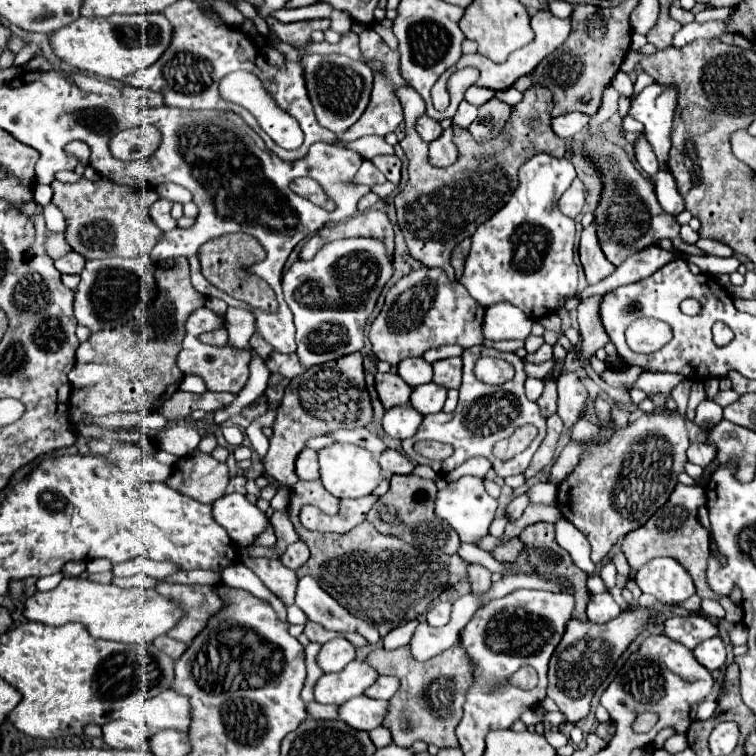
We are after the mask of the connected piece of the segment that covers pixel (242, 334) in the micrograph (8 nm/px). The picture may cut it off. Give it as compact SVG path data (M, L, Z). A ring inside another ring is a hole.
M228 307L226 311L228 319L228 333L230 339L228 343L242 349L248 345L248 339L254 335L254 313L250 309L240 309L240 307Z

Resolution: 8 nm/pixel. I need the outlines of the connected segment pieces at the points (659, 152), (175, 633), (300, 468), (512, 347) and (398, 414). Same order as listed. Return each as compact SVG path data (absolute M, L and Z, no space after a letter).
M650 85L646 87L630 107L634 119L642 121L646 127L646 139L658 157L660 169L668 169L668 151L670 151L670 131L672 117L678 105L678 89L674 85Z
M160 583L156 587L162 595L180 603L186 609L186 619L182 619L168 635L186 645L192 643L194 635L206 627L208 619L226 607L226 601L218 595L216 585L170 585Z
M304 449L296 459L296 475L300 479L318 479L318 455L314 449Z
M488 339L484 340L484 347L494 348L501 352L515 352L519 348L524 347L524 341L512 340L512 341L499 341L493 342Z
M400 405L400 407L392 407L386 411L384 415L384 431L394 437L394 439L406 439L416 435L418 427L422 423L422 415L418 411L414 411L410 405Z

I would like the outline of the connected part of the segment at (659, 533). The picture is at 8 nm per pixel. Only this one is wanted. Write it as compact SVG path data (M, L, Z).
M678 483L674 493L670 495L666 507L658 509L658 515L654 515L650 519L650 523L642 525L638 531L632 531L630 535L624 537L622 541L622 551L628 559L630 565L630 573L628 579L634 579L634 575L638 573L638 569L648 563L650 559L656 557L672 557L678 559L678 563L682 563L682 567L688 571L688 575L694 581L696 593L700 599L714 599L720 601L722 607L726 609L726 621L730 623L738 623L742 619L742 609L738 605L734 605L728 597L714 597L714 593L710 591L708 583L706 583L706 565L708 565L708 555L710 555L710 533L708 529L704 529L698 523L698 507L706 505L706 493L704 487L700 485L682 485Z

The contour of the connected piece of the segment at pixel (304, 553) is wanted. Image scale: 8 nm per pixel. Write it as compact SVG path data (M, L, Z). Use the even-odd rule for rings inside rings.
M296 541L296 543L288 545L288 549L284 551L284 555L282 555L280 561L282 561L288 569L298 569L300 565L304 565L304 563L308 561L308 557L310 557L310 551L308 551L306 543Z

